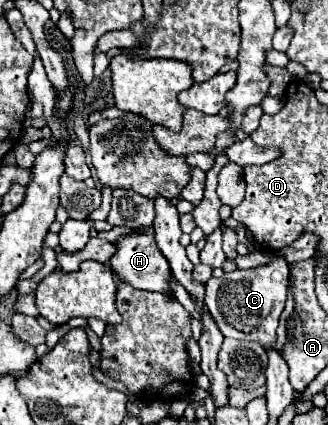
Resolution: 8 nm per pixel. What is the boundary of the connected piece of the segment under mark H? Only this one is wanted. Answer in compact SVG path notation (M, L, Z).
M124 234L118 238L116 244L116 256L112 256L110 266L118 274L120 280L126 280L134 288L152 290L152 292L166 292L170 294L170 268L164 256L160 256L160 248L156 248L156 240L150 234Z

